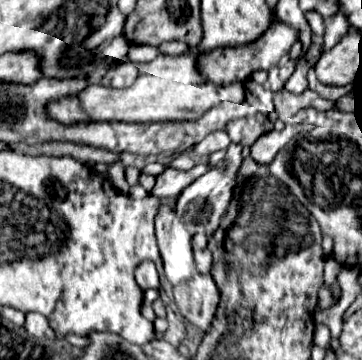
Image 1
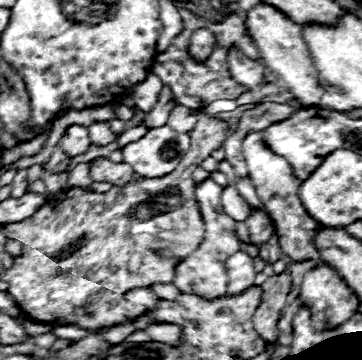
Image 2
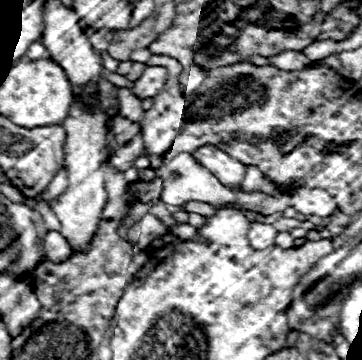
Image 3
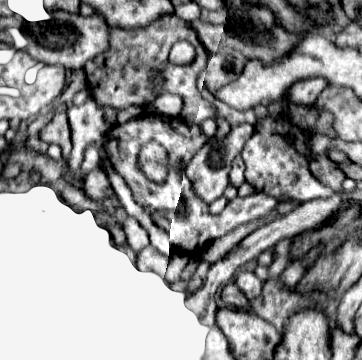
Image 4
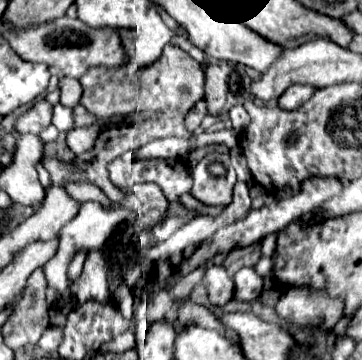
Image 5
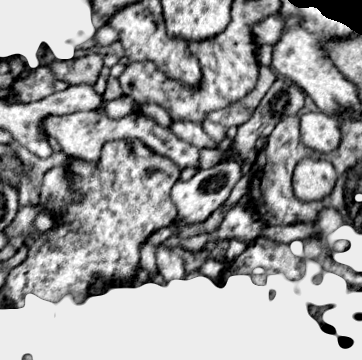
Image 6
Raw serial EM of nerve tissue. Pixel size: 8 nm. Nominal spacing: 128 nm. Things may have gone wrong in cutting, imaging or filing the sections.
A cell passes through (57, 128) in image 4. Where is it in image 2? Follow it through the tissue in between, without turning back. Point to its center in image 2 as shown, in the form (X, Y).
(274, 290)

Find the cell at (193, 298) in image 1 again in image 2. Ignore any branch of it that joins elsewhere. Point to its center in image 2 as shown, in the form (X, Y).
(7, 212)

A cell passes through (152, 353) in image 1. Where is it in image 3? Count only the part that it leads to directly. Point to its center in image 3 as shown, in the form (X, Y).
(360, 220)

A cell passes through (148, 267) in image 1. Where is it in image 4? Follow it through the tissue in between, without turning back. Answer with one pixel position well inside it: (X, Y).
(248, 283)

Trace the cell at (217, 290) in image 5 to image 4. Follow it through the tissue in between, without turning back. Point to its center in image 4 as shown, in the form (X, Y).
(232, 297)

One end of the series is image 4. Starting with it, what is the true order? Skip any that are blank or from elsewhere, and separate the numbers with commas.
4, 5, 6, 2, 3, 1

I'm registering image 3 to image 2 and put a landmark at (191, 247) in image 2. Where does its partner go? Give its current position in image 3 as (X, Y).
(206, 83)

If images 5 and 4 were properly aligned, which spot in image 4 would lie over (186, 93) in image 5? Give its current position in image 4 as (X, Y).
(189, 54)

